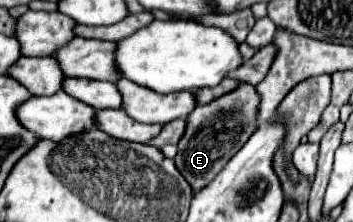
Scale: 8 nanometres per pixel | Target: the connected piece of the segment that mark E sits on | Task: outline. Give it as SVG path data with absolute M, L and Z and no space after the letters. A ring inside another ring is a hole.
M241 83L235 91L229 91L207 105L197 105L187 115L187 127L177 143L175 167L193 187L199 191L215 179L215 175L225 167L225 163L247 143L247 139L257 131L259 125L259 93L255 85Z

